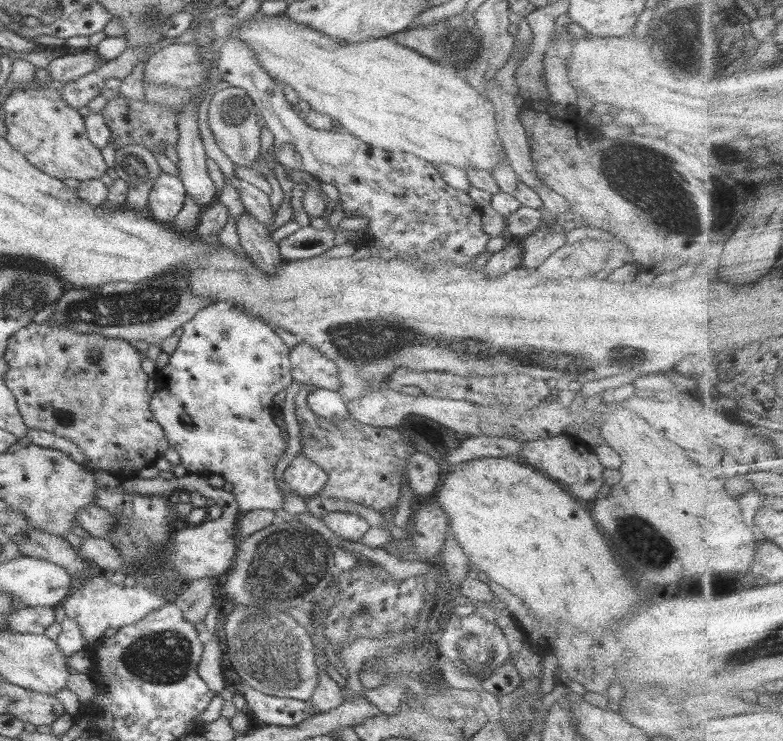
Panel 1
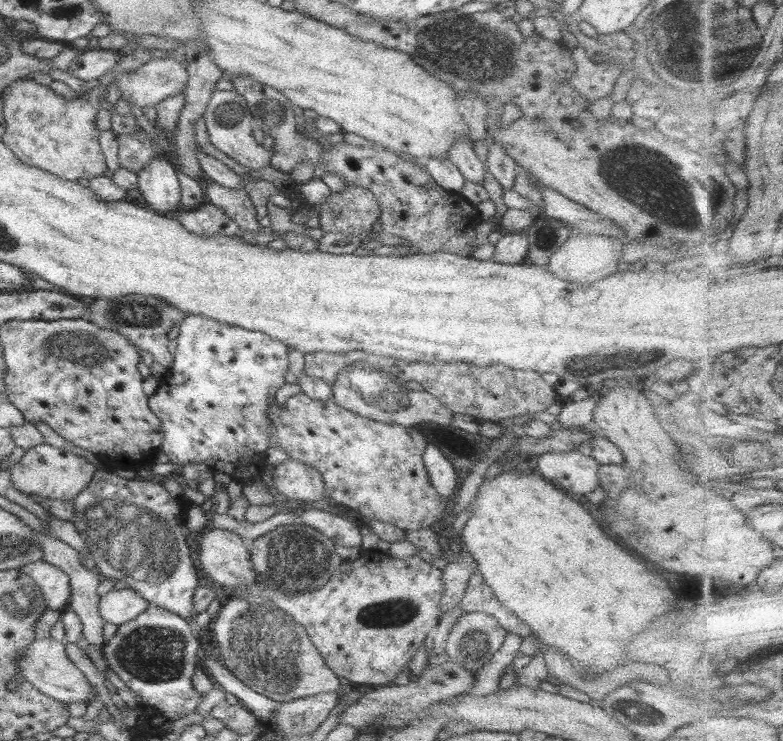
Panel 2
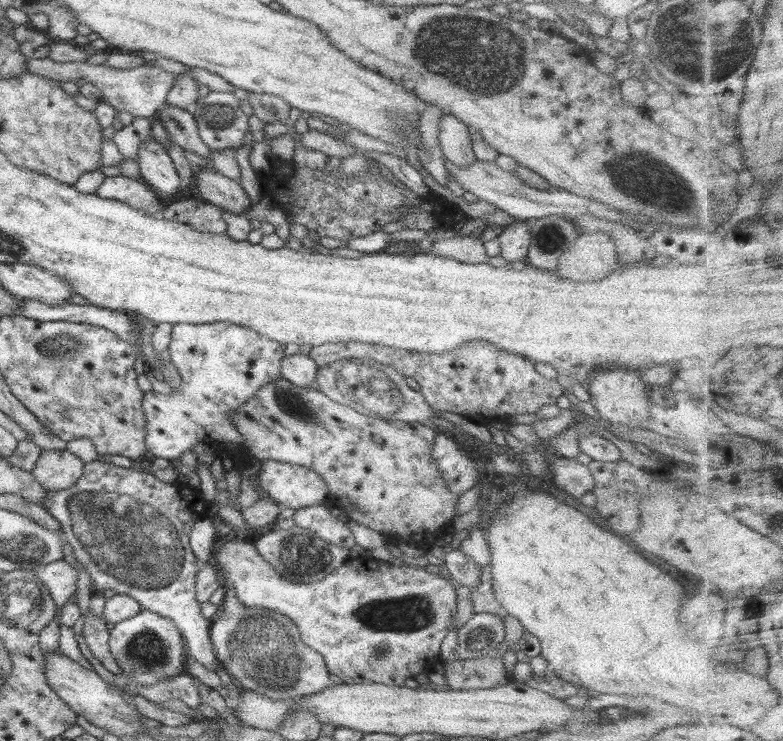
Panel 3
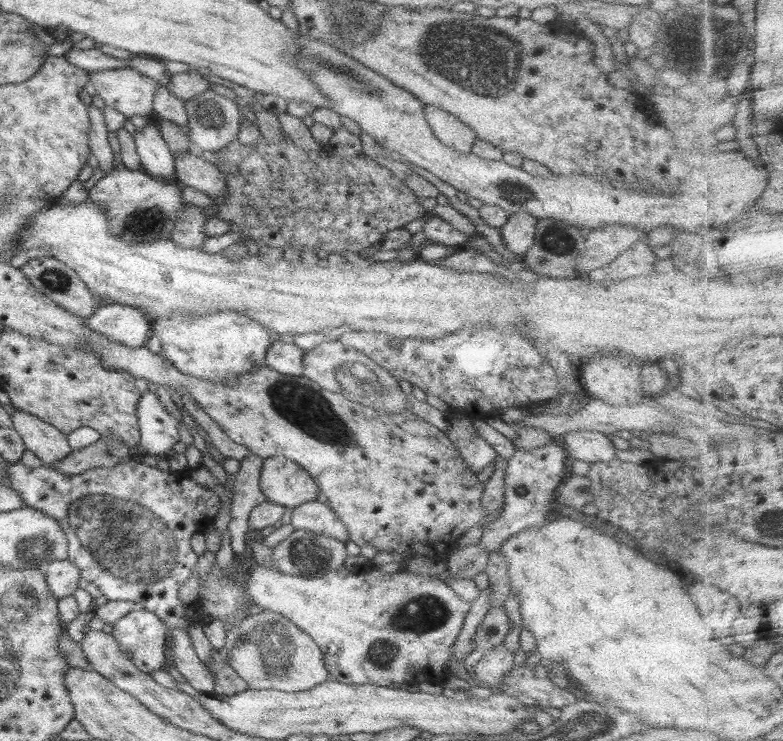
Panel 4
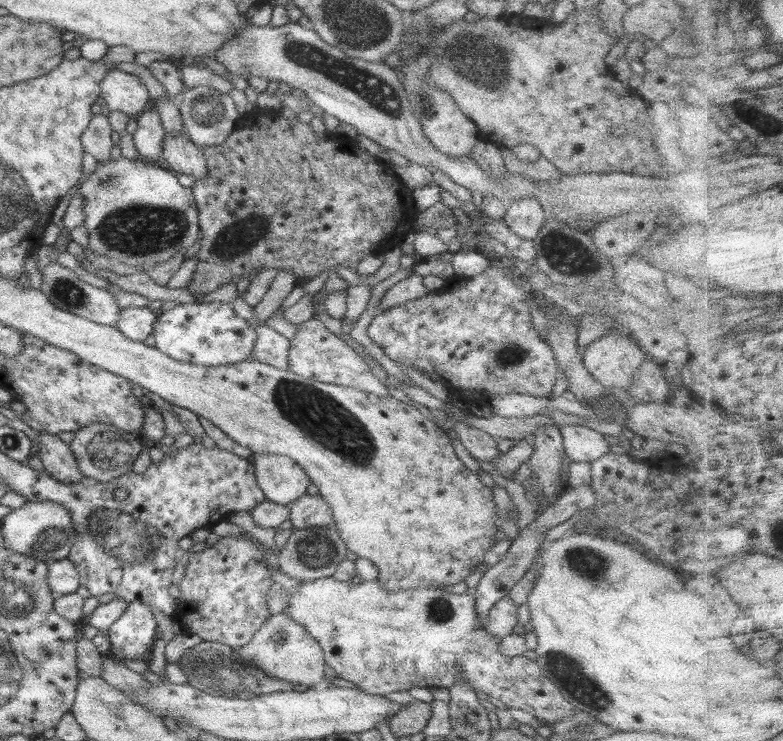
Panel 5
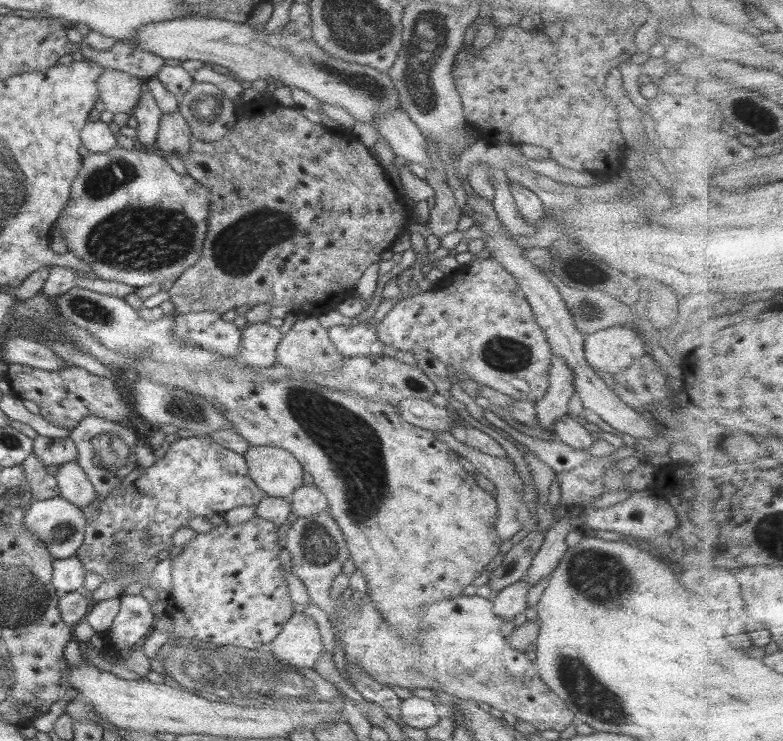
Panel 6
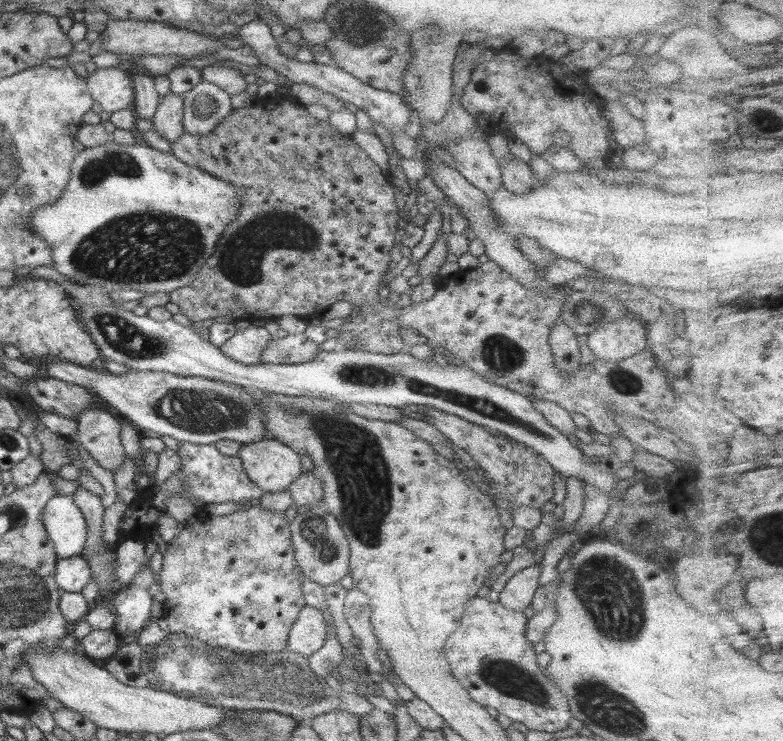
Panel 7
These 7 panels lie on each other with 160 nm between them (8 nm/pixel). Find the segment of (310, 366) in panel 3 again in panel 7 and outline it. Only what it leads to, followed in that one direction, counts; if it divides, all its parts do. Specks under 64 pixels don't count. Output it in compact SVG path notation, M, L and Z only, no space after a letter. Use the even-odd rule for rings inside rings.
M251 325L244 330L238 329L219 349L236 362L256 365L261 363L260 355L264 345L274 337L266 331L264 326Z

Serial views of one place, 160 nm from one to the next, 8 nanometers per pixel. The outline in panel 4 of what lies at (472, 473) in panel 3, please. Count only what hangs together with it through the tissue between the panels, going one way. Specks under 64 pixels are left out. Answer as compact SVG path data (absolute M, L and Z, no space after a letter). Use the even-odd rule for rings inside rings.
M462 413L455 414L450 427L444 432L460 451L460 458L464 460L464 464L471 468L473 473L482 471L496 460L496 451L476 431L472 425L472 416L465 417Z

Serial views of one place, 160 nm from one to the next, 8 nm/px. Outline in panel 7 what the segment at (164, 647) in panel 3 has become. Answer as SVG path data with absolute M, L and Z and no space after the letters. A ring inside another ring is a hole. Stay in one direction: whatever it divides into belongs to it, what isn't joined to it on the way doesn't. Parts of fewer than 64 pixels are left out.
M130 584L114 593L113 601L120 621L120 625L113 628L122 637L142 630L146 620L152 618L152 597L143 587Z

